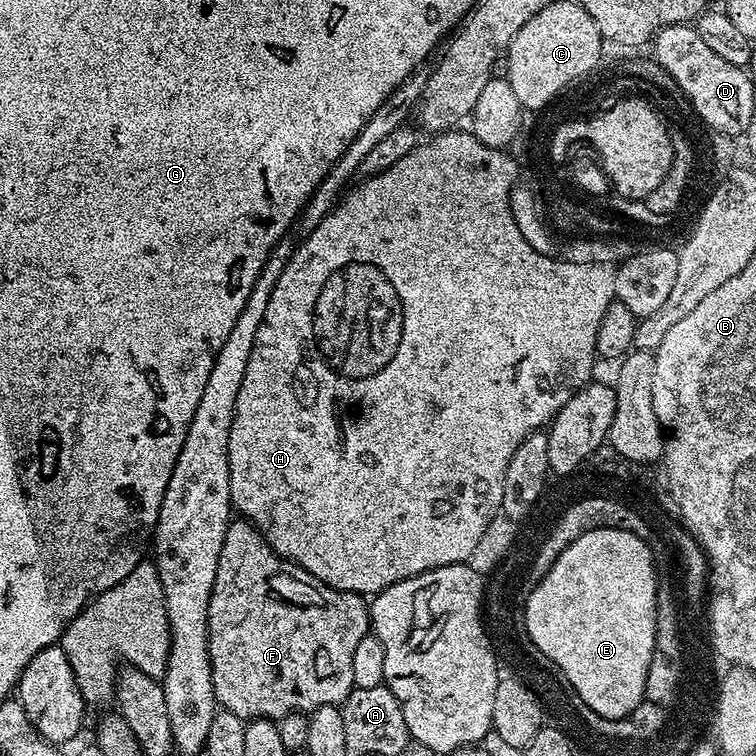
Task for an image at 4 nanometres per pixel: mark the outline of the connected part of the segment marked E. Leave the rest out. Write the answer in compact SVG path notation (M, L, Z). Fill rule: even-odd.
M628 528L590 530L586 534L582 534L582 538L570 542L570 546L566 546L566 550L562 550L560 557L548 567L548 573L540 577L540 581L534 586L525 606L526 630L530 634L534 646L538 646L538 650L542 650L546 654L546 658L561 668L562 674L566 674L571 686L574 686L574 690L578 692L582 701L586 702L586 706L591 706L597 714L606 719L622 719L623 712L631 713L634 711L637 707L635 701L638 698L644 700L644 695L640 693L638 642L644 636L644 630L640 628L640 624L648 622L648 572L646 572L648 551L646 551L646 546L642 538L635 537Z

